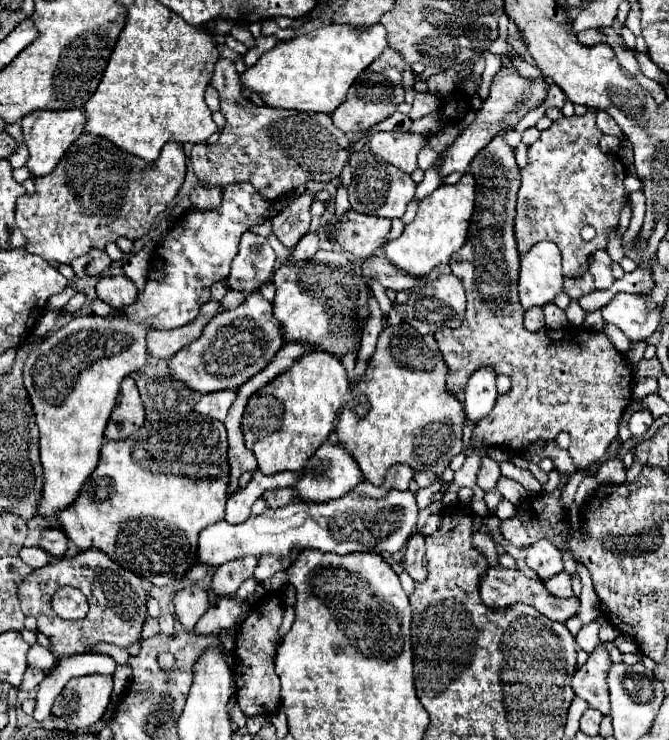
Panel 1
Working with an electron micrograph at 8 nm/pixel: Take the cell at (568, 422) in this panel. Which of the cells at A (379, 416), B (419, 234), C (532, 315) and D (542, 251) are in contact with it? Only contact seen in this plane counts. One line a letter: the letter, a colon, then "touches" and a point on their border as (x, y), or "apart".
A: touches (446, 369)
B: touches (470, 217)
C: touches (526, 327)
D: touches (517, 283)

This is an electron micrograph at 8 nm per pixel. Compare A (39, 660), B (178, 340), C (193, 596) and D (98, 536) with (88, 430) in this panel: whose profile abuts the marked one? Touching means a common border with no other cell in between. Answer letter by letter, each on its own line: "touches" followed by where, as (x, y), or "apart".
A: apart
B: touches (170, 328)
C: apart
D: touches (86, 481)

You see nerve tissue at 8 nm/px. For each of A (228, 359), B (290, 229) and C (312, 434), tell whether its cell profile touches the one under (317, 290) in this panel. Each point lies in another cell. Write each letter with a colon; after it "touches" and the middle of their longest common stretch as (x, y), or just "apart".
A: touches (277, 323)
B: apart
C: touches (327, 352)

